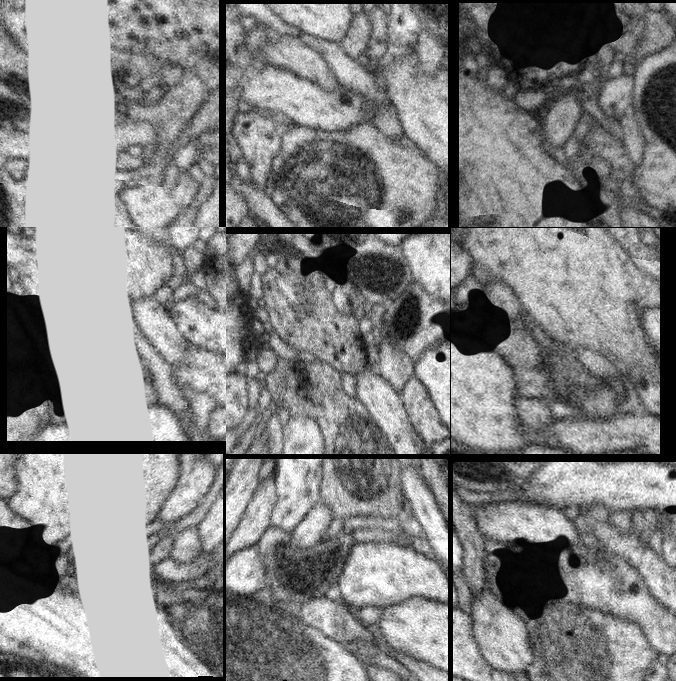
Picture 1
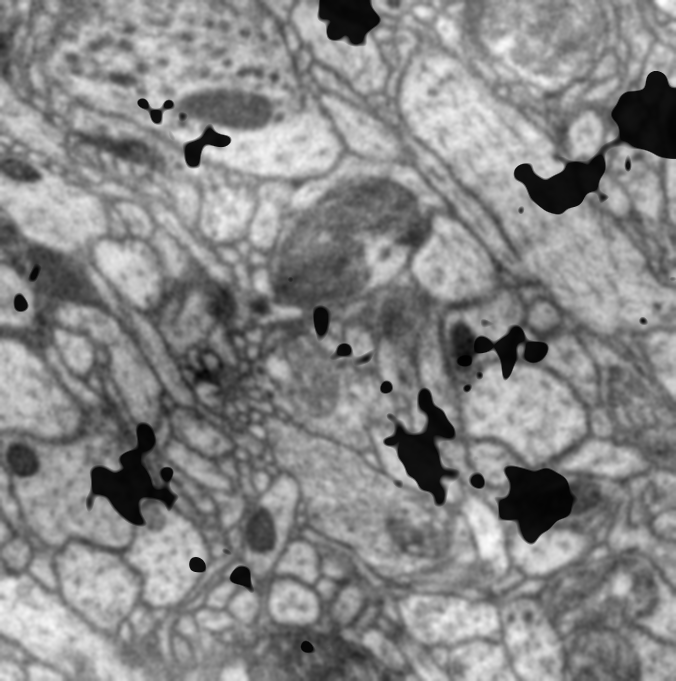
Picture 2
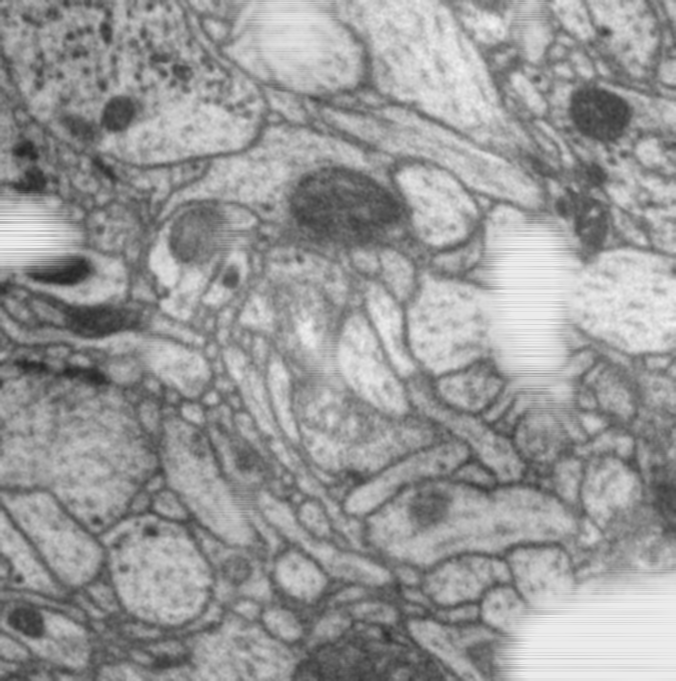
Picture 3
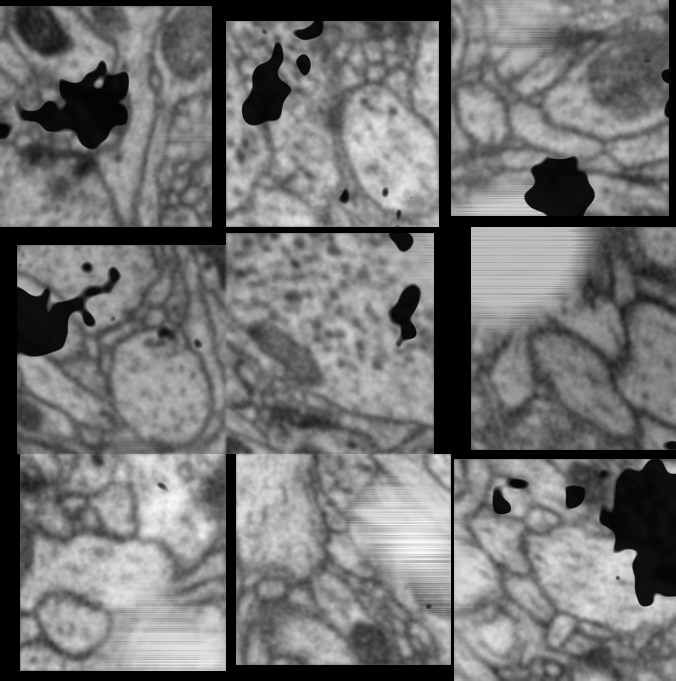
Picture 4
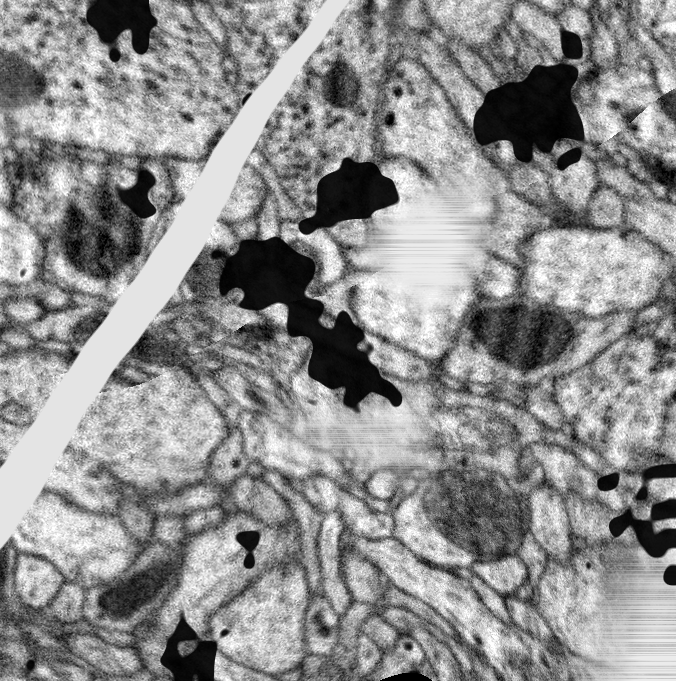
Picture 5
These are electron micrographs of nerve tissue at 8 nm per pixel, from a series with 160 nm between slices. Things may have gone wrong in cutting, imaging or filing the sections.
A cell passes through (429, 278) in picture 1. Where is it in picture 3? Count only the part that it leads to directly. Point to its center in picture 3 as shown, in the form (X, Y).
(445, 208)

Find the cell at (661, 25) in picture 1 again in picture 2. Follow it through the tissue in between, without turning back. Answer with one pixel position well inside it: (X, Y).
(661, 61)

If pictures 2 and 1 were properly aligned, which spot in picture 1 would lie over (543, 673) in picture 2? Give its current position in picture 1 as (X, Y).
(505, 646)

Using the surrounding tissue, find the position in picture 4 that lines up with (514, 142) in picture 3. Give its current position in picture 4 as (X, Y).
(350, 608)

